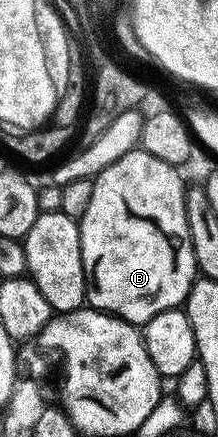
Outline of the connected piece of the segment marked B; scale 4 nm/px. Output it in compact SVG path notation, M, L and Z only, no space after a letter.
M135 149L128 152L124 157L120 157L120 161L116 161L112 165L108 165L108 169L104 169L94 179L94 188L92 189L92 201L88 201L88 209L82 214L80 220L80 245L82 246L82 264L84 265L84 273L88 276L86 289L86 303L93 310L105 311L108 315L117 315L119 319L125 319L127 323L135 325L144 325L152 317L156 317L156 313L164 313L165 311L173 311L181 308L185 304L190 287L196 278L196 268L194 266L194 250L192 249L192 241L188 233L188 217L186 216L186 189L187 184L182 183L182 179L178 176L179 168L172 163L160 161L160 157L152 157L152 153L141 149Z

